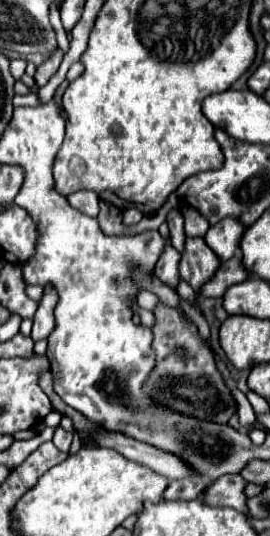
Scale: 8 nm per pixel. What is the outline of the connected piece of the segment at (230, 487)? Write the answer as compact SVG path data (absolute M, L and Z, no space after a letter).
M224 474L210 482L202 492L202 500L214 508L236 508L244 512L244 480L238 474Z

